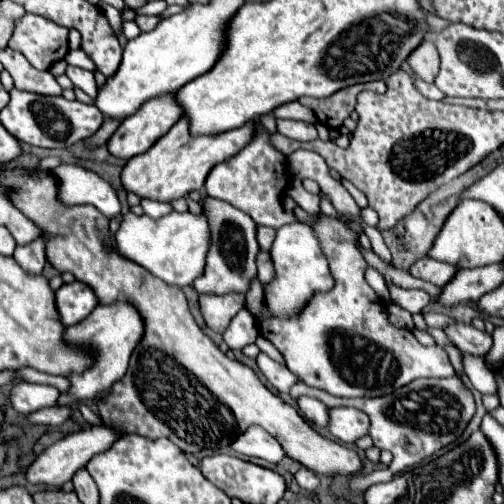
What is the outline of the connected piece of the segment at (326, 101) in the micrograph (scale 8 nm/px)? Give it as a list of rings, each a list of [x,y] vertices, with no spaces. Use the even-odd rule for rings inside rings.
[[[382,80],[368,82],[368,84],[354,84],[352,88],[344,88],[344,90],[336,92],[336,94],[332,94],[328,98],[322,98],[322,100],[316,100],[316,98],[300,98],[298,102],[304,104],[304,106],[308,106],[324,126],[328,126],[332,130],[338,130],[342,126],[342,122],[354,110],[356,96],[362,90],[372,90],[372,92],[384,94],[386,92],[386,84]]]

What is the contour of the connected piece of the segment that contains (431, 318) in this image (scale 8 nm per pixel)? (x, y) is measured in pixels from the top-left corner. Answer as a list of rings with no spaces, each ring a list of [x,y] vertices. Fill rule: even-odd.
[[[422,312],[422,318],[428,326],[434,326],[434,328],[442,328],[444,324],[450,324],[450,316],[446,314],[438,314],[438,312]]]

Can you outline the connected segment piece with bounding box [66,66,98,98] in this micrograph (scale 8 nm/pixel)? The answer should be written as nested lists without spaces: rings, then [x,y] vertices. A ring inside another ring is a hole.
[[[68,66],[66,68],[66,76],[72,80],[72,84],[80,90],[84,90],[90,98],[96,98],[98,94],[98,86],[94,82],[94,74],[88,72],[88,70],[82,70],[82,68],[76,68],[76,66]]]

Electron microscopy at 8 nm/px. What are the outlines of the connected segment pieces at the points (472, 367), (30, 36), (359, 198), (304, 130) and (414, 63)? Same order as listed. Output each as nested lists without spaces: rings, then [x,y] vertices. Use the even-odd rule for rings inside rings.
[[[464,354],[464,366],[466,366],[466,376],[470,378],[472,386],[480,394],[496,394],[498,392],[494,374],[486,366],[486,362],[482,362],[480,358],[476,358],[472,354]]]
[[[26,14],[14,28],[10,48],[24,54],[36,70],[48,70],[66,56],[68,30],[44,16]]]
[[[342,178],[340,182],[342,182],[342,186],[344,186],[344,188],[350,192],[350,196],[356,200],[356,204],[358,204],[360,208],[366,208],[366,206],[368,206],[366,196],[364,196],[364,194],[362,194],[362,192],[360,192],[360,190],[354,186],[354,184],[350,184],[350,182],[348,182],[348,180],[344,180],[344,178]]]
[[[276,118],[276,128],[280,130],[282,136],[288,136],[288,138],[300,140],[300,142],[308,142],[308,140],[316,140],[318,138],[318,132],[316,132],[314,124],[308,124],[308,122]]]
[[[424,40],[408,58],[408,64],[412,68],[412,72],[422,78],[424,82],[432,84],[436,74],[438,74],[438,66],[440,66],[440,58],[436,54],[436,46],[428,40]]]

